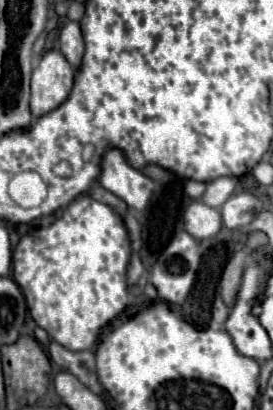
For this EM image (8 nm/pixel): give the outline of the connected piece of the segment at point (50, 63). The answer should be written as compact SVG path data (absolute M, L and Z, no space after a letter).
M49 49L31 75L31 113L41 117L51 109L59 107L71 87L75 69L57 49Z

